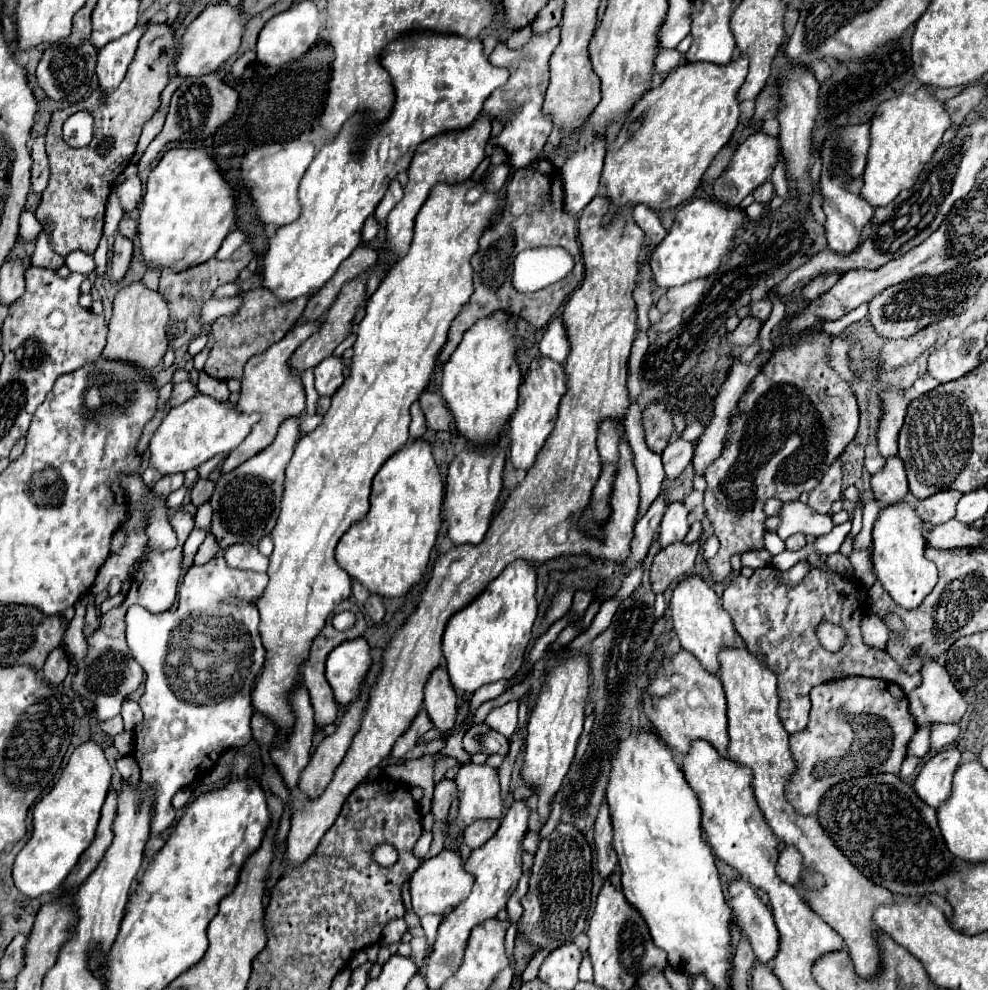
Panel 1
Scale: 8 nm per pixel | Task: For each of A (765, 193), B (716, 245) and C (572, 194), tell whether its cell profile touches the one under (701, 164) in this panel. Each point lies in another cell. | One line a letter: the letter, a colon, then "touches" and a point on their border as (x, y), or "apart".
A: apart
B: touches (684, 201)
C: touches (602, 163)

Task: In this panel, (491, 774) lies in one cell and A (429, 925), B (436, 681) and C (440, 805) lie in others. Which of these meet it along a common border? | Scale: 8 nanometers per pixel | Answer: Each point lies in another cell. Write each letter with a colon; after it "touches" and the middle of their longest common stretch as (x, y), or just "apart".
A: apart
B: apart
C: touches (457, 787)

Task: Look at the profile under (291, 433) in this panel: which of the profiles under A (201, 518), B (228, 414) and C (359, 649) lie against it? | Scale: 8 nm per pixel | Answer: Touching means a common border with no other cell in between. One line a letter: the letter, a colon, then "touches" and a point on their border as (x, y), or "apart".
A: touches (212, 515)
B: apart
C: apart

